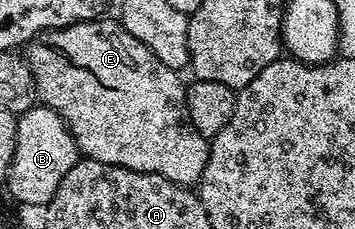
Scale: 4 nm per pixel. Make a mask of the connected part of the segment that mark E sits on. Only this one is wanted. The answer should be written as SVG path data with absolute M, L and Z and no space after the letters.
M99 17L89 19L83 23L73 23L67 27L60 27L53 31L47 31L37 41L31 42L25 48L24 58L30 64L30 71L34 75L34 89L36 99L41 106L50 107L56 113L60 113L60 117L66 122L70 132L74 135L74 140L78 142L79 152L85 158L95 159L101 163L107 163L113 167L127 167L133 171L140 173L152 173L164 177L168 181L178 183L181 187L190 187L197 184L204 173L204 165L208 165L208 157L210 156L210 144L206 138L196 129L196 125L192 125L192 121L188 117L188 109L186 108L186 89L187 84L182 83L182 75L173 71L168 65L164 65L164 61L160 61L148 49L148 45L144 45L140 41L136 41L132 37L132 33L128 33L128 29L124 29L121 22L110 20L110 17Z

